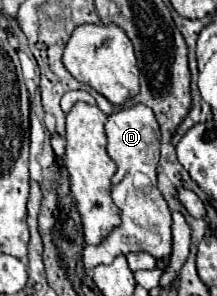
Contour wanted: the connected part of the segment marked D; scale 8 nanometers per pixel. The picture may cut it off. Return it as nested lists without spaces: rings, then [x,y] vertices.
[[[133,105],[111,113],[105,121],[107,153],[117,163],[117,173],[113,175],[113,201],[121,209],[123,223],[115,227],[113,233],[101,245],[87,245],[83,251],[83,267],[87,271],[97,265],[111,263],[117,255],[127,255],[131,251],[145,251],[155,259],[165,259],[171,253],[171,211],[167,201],[157,189],[157,161],[159,161],[159,139],[157,139],[157,119],[153,111],[145,105]]]

